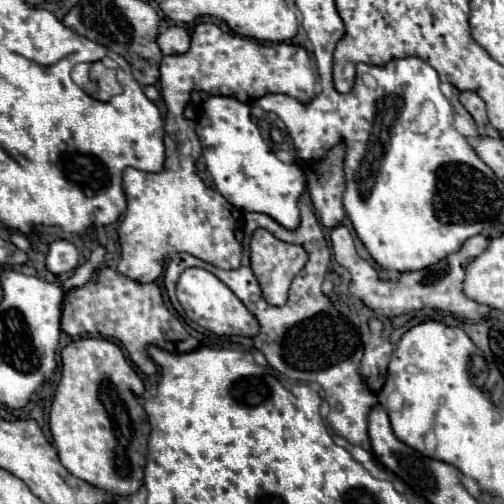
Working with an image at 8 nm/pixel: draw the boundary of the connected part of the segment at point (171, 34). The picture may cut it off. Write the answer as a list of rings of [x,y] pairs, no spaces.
[[[175,25],[175,27],[169,27],[163,33],[159,33],[157,43],[159,43],[163,55],[183,55],[189,49],[189,35],[183,27]]]

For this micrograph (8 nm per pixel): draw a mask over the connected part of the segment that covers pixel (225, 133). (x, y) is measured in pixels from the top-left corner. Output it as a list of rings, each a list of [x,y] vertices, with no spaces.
[[[209,97],[197,121],[197,137],[203,147],[203,159],[215,181],[217,191],[243,211],[257,211],[273,217],[287,229],[299,225],[299,195],[305,191],[305,175],[295,163],[281,163],[261,139],[257,125],[249,115],[251,107],[233,97]]]

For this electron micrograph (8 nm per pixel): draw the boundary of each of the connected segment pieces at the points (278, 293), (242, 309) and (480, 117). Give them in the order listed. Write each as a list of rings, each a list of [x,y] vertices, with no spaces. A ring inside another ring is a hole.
[[[257,229],[251,239],[251,269],[263,289],[265,301],[273,305],[285,305],[288,299],[289,288],[293,278],[307,261],[307,255],[303,255],[303,249],[297,245],[289,245],[275,235],[271,235],[267,229]],[[294,265],[294,267],[293,267]]]
[[[185,269],[177,281],[177,299],[185,311],[185,315],[203,329],[219,336],[241,335],[255,337],[259,333],[257,319],[247,311],[247,307],[235,297],[235,293],[221,283],[213,273],[205,269]]]
[[[463,91],[461,95],[459,95],[459,101],[461,101],[461,105],[471,113],[471,117],[475,119],[475,123],[477,123],[477,127],[479,127],[479,131],[487,125],[487,113],[485,113],[485,103],[483,103],[483,99],[477,95],[477,93],[473,93],[473,91]]]

